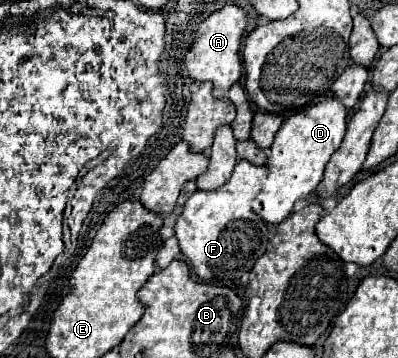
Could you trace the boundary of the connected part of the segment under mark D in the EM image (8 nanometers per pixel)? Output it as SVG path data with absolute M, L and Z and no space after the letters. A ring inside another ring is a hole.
M333 96L289 116L277 132L275 142L267 150L265 164L269 166L269 176L265 178L261 192L253 200L253 210L269 224L283 222L293 212L293 204L309 196L319 186L329 158L337 152L345 138L345 130L347 110L343 102Z

